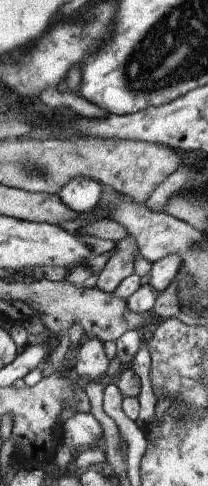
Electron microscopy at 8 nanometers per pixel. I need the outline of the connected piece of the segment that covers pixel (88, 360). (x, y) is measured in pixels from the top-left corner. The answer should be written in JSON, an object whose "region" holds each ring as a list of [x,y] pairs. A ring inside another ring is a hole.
{"region":[[[89,337],[87,341],[81,343],[81,351],[77,355],[77,373],[89,381],[97,381],[99,377],[103,377],[109,369],[109,359],[105,353],[105,341],[97,339],[97,337]]]}

